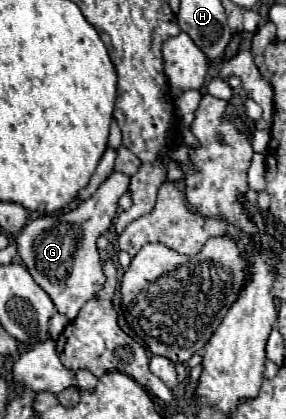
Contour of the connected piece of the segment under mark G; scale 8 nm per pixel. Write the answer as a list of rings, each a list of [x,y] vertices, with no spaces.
[[[112,172],[106,182],[96,190],[94,196],[84,200],[70,212],[38,216],[30,220],[16,236],[18,254],[24,266],[32,274],[34,282],[46,290],[56,310],[68,320],[78,316],[78,310],[92,298],[98,298],[106,276],[102,272],[100,254],[96,248],[96,238],[106,232],[118,210],[118,198],[128,190],[130,176],[122,172]]]

